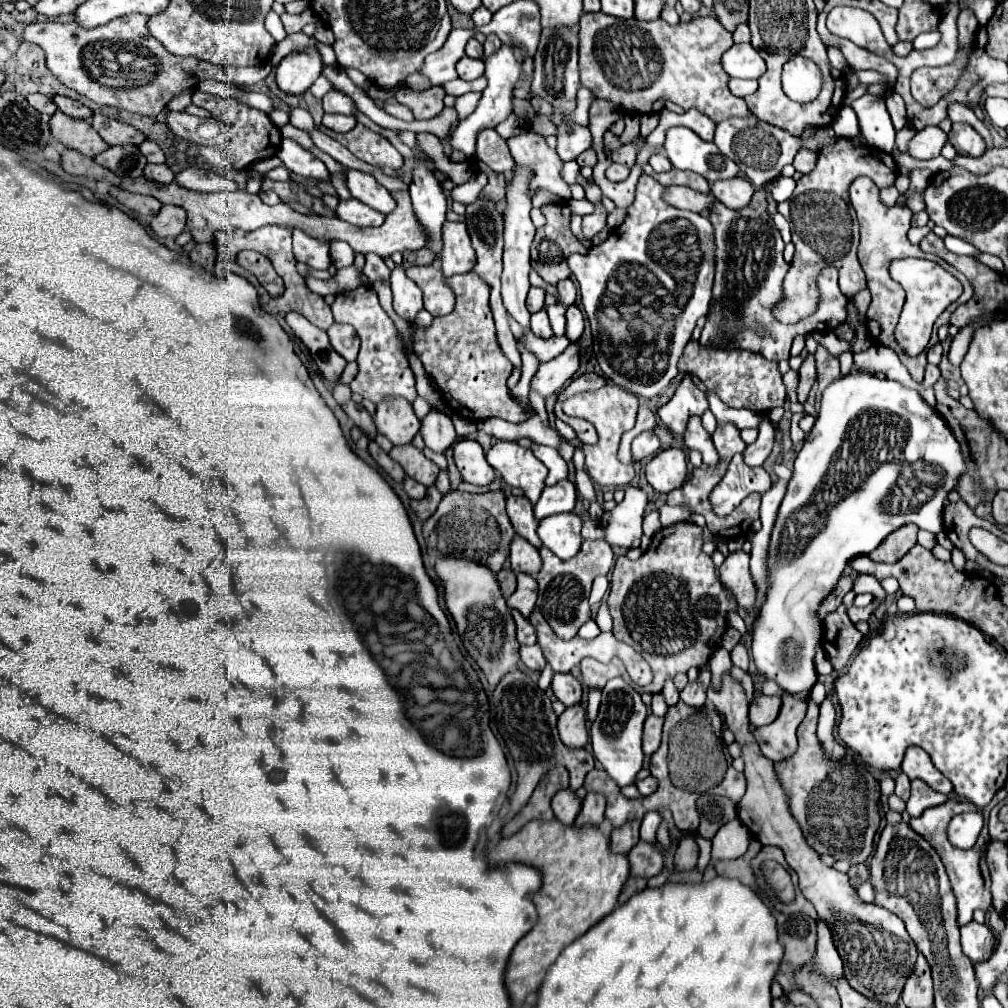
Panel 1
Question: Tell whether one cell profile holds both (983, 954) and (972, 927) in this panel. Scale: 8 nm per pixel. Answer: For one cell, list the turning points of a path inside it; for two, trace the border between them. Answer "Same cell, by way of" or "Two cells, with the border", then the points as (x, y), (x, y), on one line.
Same cell, by way of (977, 953)

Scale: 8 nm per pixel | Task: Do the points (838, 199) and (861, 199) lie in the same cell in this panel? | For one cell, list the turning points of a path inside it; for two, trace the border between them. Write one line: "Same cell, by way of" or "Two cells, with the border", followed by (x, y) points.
Two cells, with the border (854, 210), (849, 199), (849, 187), (856, 178), (871, 177), (879, 190), (881, 190)

